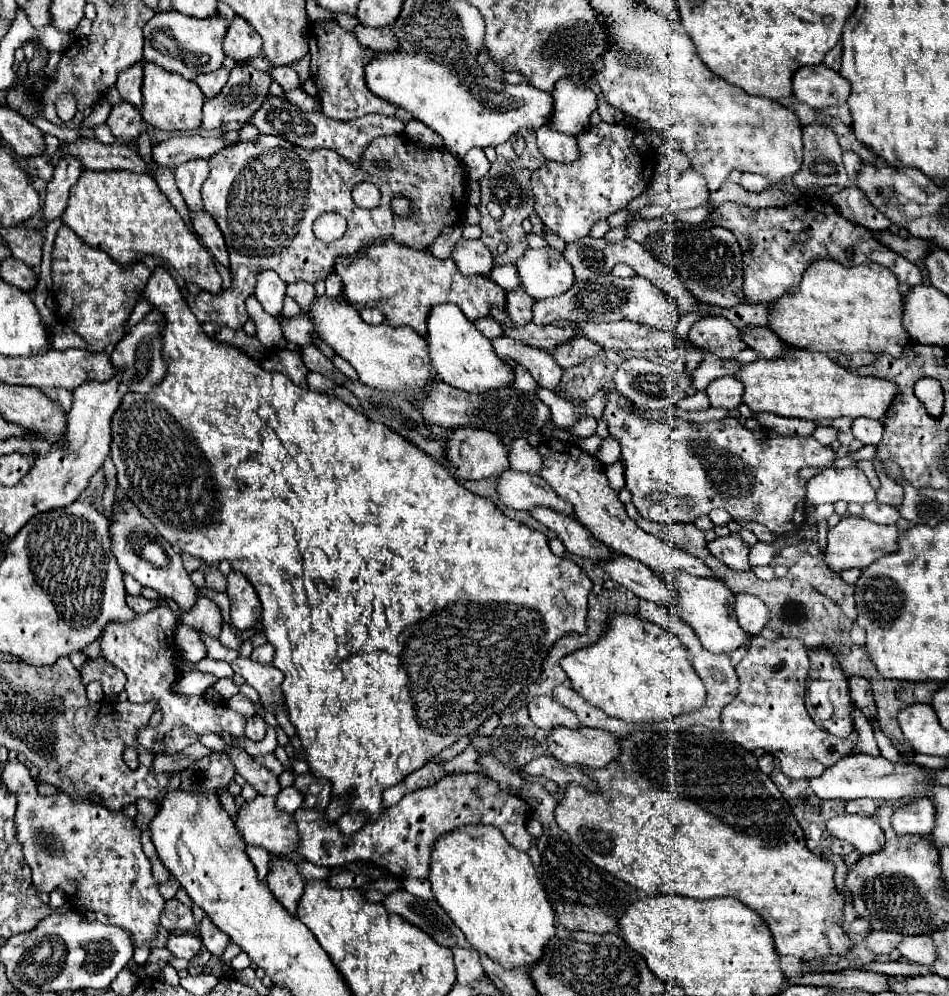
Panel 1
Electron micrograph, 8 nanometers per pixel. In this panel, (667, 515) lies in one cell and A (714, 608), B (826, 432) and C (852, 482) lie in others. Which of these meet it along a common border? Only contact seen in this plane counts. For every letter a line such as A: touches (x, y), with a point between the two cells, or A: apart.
A: apart
B: touches (817, 441)
C: touches (805, 494)

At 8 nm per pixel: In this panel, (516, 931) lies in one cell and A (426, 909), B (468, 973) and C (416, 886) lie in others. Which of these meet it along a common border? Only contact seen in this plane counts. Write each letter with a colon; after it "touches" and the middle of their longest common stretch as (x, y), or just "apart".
A: touches (453, 922)
B: touches (475, 950)
C: touches (431, 889)

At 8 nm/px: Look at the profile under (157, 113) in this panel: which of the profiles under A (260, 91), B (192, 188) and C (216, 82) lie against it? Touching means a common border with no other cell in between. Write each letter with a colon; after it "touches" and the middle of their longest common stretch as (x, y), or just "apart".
A: touches (202, 112)
B: apart
C: touches (200, 89)

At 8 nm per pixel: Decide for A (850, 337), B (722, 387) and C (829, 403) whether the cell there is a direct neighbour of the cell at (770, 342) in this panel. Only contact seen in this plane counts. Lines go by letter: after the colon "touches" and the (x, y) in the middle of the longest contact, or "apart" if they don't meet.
A: touches (780, 338)
B: apart
C: touches (774, 356)

